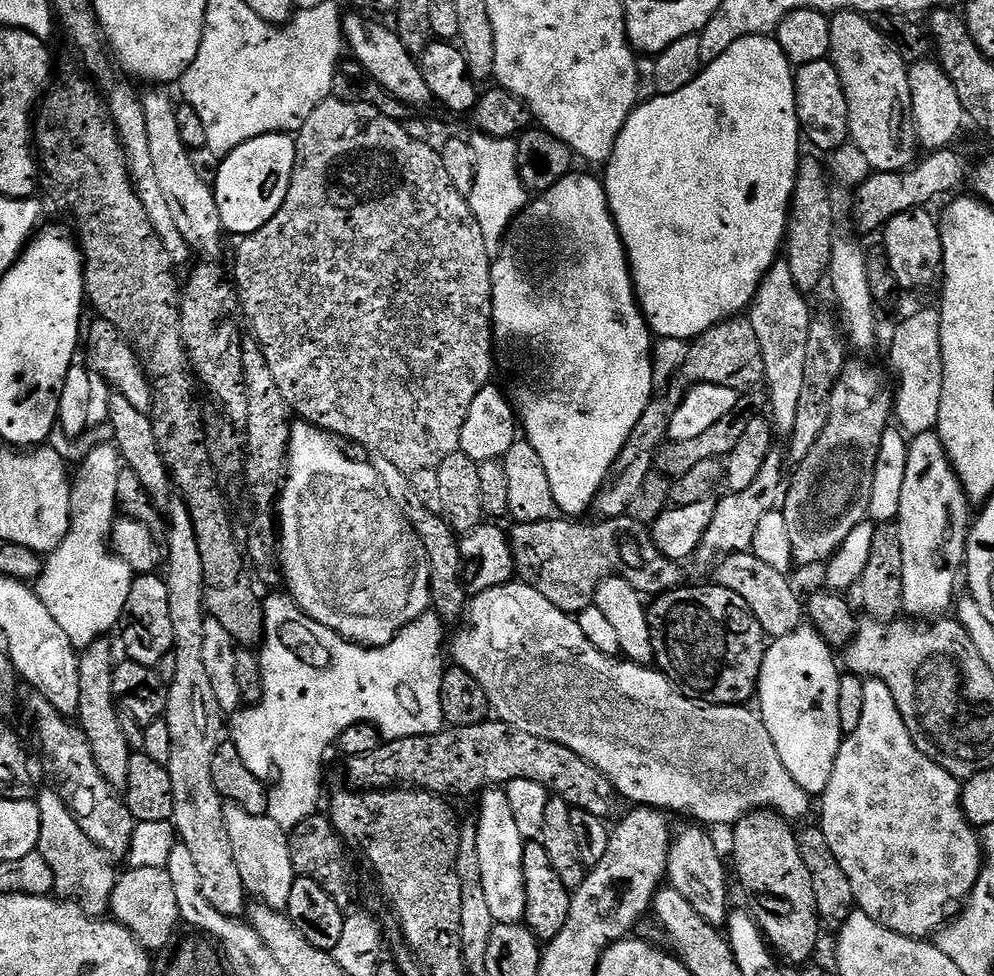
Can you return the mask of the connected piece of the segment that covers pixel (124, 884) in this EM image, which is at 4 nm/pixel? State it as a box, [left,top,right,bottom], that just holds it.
[111,868,181,953]

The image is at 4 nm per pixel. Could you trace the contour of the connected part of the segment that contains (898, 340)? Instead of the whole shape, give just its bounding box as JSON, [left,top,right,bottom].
[892,307,944,437]

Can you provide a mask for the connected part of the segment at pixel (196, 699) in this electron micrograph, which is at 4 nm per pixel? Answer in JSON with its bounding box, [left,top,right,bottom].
[162,498,250,917]

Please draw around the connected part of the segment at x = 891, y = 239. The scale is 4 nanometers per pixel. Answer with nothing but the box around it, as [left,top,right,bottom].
[882,208,944,292]

